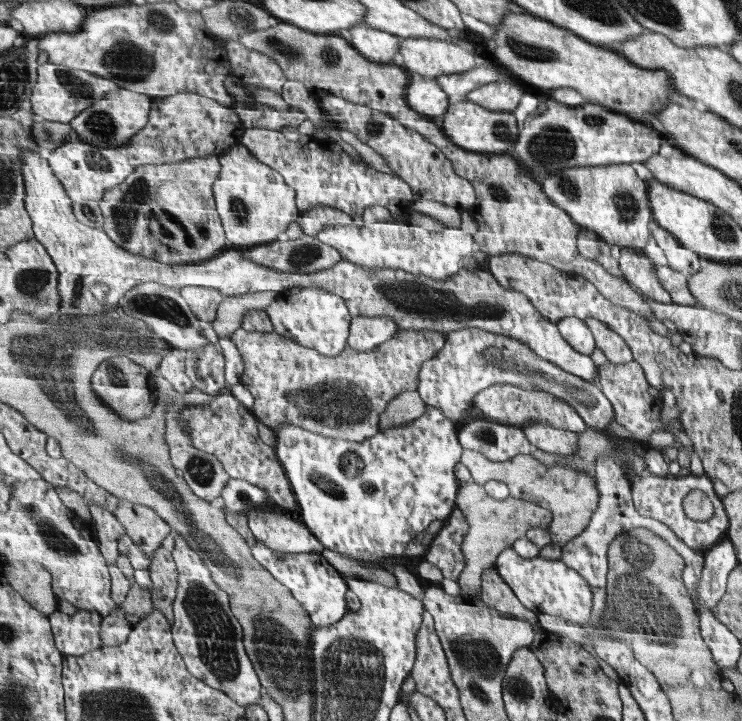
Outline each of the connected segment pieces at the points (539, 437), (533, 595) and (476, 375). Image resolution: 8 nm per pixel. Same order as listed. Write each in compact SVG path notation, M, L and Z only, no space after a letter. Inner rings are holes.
M543 423L525 425L522 429L537 449L561 456L577 453L577 443L579 443L577 433Z
M513 547L503 551L497 559L495 568L511 585L522 603L539 614L547 614L565 618L575 624L587 625L594 611L595 593L591 583L582 573L571 568L562 558L550 560L541 557L527 559L519 555Z
M479 328L447 333L447 341L439 354L423 363L418 392L428 405L441 407L443 414L458 424L463 414L474 406L474 398L479 392L495 384L513 384L527 390L549 392L552 396L566 400L592 430L607 430L611 428L611 422L616 420L615 405L605 397L598 384L565 372L551 360L535 354L521 340Z

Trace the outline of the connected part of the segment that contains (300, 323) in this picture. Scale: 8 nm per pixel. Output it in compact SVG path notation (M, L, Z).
M321 288L290 289L278 294L278 299L270 304L266 314L281 336L307 348L315 348L325 356L339 356L349 345L353 317L347 301L337 293Z

